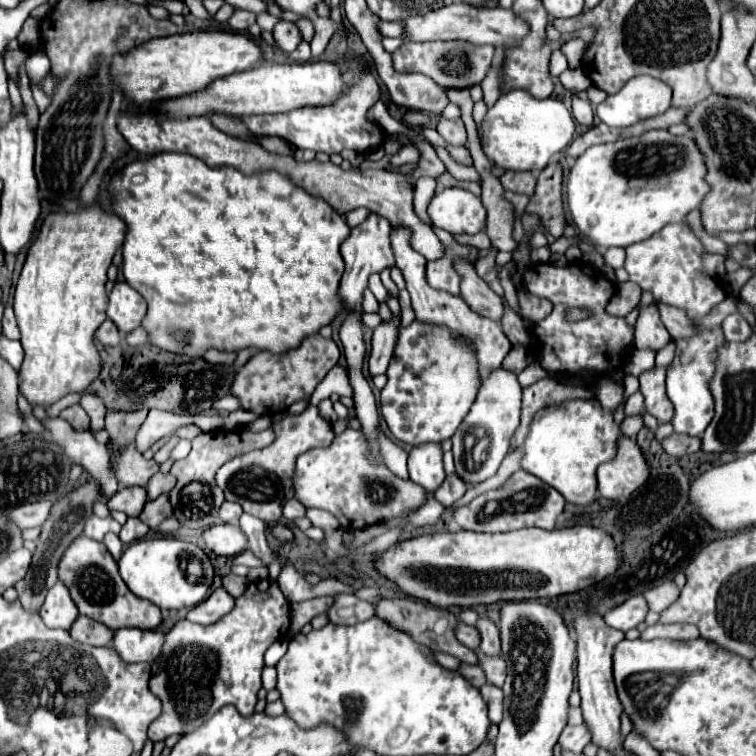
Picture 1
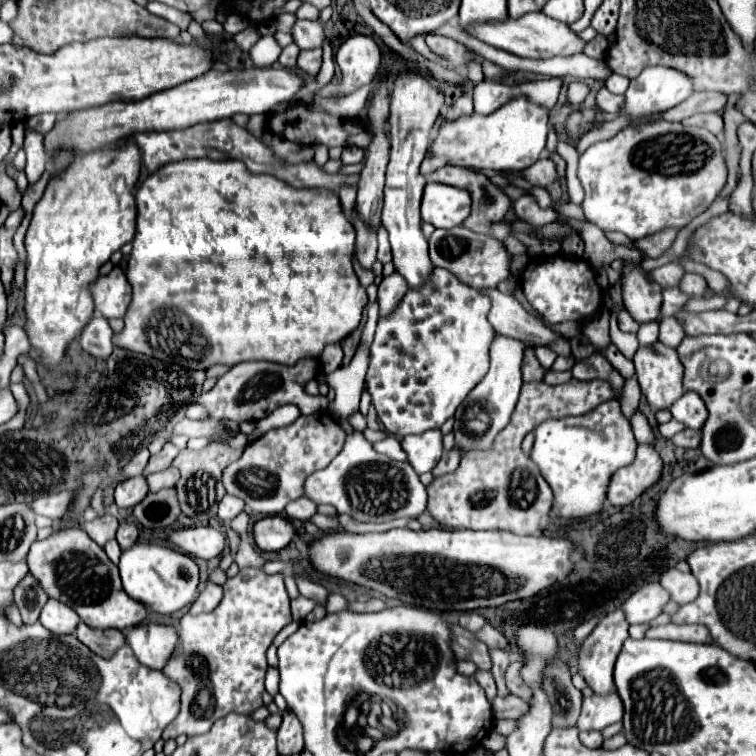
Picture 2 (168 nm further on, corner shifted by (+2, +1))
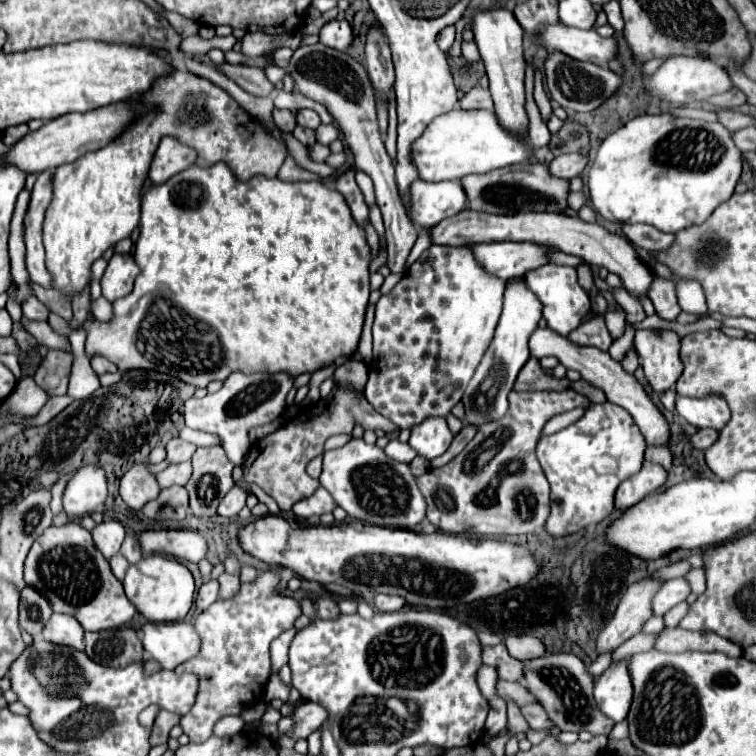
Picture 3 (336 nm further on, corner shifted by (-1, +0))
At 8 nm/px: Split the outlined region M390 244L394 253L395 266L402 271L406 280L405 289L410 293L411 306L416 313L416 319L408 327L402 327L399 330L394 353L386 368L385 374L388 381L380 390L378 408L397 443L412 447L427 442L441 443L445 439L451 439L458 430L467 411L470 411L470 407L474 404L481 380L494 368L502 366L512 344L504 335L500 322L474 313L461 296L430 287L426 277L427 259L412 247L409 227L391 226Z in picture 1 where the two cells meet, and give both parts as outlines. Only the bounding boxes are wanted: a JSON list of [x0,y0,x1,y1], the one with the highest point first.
[[390,226,512,380],[378,318,481,447]]

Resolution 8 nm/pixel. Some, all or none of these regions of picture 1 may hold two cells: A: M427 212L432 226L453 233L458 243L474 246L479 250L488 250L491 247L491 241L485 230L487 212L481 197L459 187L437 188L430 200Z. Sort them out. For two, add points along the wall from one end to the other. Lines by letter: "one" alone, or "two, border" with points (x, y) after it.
A: two, border (484, 228), (474, 233), (459, 233), (455, 236)

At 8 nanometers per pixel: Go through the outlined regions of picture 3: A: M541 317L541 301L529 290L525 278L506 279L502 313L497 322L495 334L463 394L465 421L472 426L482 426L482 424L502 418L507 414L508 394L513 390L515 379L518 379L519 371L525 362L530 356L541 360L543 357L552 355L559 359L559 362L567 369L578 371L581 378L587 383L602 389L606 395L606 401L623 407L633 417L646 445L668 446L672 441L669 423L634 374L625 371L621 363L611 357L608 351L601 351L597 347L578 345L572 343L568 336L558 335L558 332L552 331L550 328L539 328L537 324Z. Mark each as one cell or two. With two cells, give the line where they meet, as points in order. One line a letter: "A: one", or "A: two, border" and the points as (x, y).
A: two, border (538, 327), (529, 337), (530, 355)

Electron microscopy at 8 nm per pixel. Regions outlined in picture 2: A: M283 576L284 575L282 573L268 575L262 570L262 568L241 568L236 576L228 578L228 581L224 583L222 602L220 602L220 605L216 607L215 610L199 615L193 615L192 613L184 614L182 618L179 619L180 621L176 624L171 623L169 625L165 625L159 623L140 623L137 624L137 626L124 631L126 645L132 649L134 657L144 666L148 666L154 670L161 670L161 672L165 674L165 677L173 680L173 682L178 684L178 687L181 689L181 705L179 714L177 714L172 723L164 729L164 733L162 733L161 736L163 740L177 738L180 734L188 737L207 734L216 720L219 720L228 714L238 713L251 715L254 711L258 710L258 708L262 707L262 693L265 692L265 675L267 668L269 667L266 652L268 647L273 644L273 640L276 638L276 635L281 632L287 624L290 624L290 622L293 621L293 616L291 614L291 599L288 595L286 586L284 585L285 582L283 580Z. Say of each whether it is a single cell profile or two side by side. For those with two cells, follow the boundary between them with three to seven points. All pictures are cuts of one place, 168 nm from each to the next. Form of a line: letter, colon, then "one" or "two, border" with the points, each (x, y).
A: two, border (175, 624), (174, 628), (177, 639), (172, 653), (161, 669)

